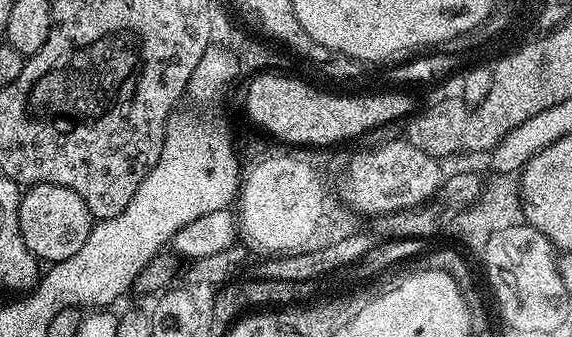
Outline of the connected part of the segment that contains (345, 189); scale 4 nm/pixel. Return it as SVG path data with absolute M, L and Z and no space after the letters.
M400 140L385 141L374 149L361 149L358 153L348 154L340 185L340 200L358 215L380 215L424 206L441 187L442 162L427 155L427 151L419 151L419 147L409 140Z

